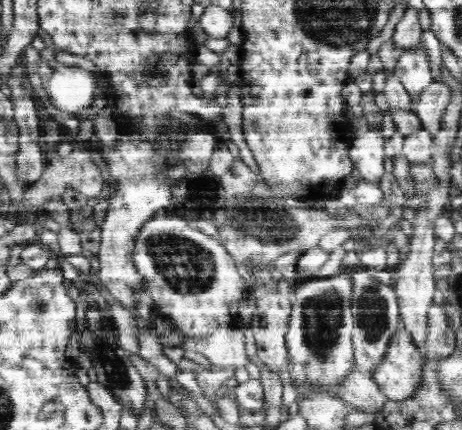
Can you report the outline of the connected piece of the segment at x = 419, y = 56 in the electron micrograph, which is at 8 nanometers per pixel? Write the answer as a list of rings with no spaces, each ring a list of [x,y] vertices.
[[[422,48],[405,50],[398,58],[393,71],[413,98],[422,93],[433,80],[428,54]]]

